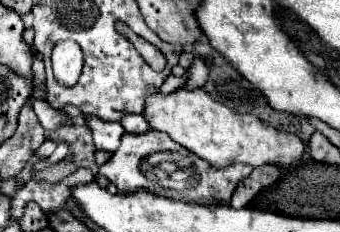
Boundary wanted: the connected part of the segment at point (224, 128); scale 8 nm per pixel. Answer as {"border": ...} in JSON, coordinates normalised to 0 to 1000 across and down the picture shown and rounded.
{"border":[[[444,375],[421,478],[438,547],[491,573],[509,608],[532,616],[591,685],[615,694],[626,720],[668,720],[679,703],[732,703],[762,720],[774,703],[815,703],[850,720],[868,685],[891,668],[891,608],[862,582],[821,565],[750,496],[703,496],[656,444],[632,444],[597,384],[538,384],[526,375],[509,401],[474,401]]]}

